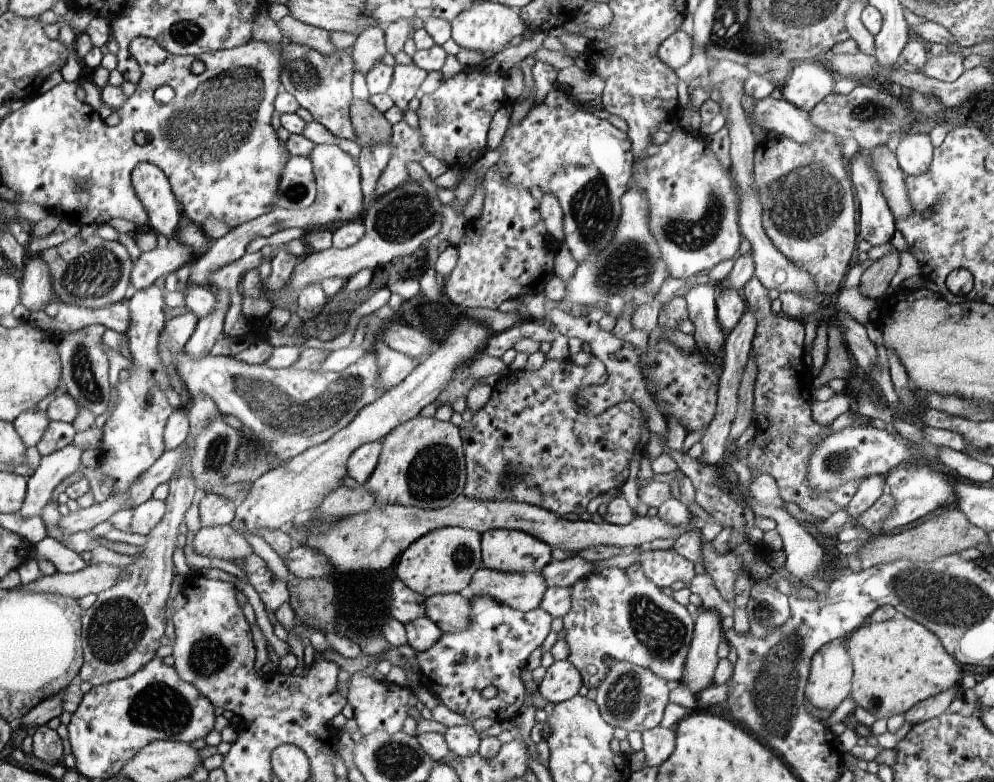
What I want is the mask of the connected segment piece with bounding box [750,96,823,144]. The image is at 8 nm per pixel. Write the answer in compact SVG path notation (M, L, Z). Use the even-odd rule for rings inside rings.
M768 96L764 100L756 100L750 116L751 123L760 126L767 133L776 132L800 144L814 140L823 132L810 122L809 112L800 110L784 98L774 99Z

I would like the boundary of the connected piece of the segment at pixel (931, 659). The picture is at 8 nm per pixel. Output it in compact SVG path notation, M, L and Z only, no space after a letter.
M902 614L886 622L865 622L845 638L844 645L853 666L850 696L877 719L904 714L931 696L958 688L963 675L940 638Z

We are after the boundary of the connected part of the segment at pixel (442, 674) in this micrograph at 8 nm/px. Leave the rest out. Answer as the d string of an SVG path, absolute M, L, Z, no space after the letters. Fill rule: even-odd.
M470 588L460 593L470 602L470 622L460 632L442 633L432 648L415 651L422 677L443 704L472 721L487 717L497 722L514 722L526 712L528 700L520 674L528 656L540 648L550 634L554 618L540 607L528 612L514 610L488 594L476 596ZM486 688L496 688L496 696L484 699L482 692Z

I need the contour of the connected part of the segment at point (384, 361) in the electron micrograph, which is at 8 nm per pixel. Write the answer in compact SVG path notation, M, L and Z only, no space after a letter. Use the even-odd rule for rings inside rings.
M376 336L372 348L375 349L378 356L380 382L382 382L384 390L389 391L400 384L419 364L422 364L426 360L426 356L412 358L408 354L390 348L384 341Z

